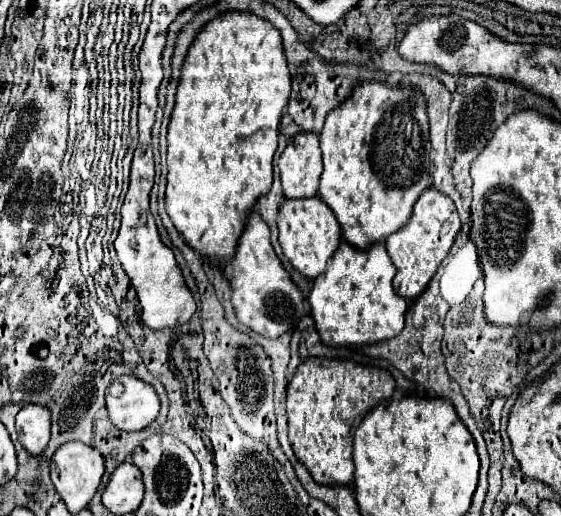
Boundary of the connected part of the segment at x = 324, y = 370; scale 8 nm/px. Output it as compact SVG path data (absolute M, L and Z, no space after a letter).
M309 357L299 365L287 385L289 441L317 483L337 487L353 481L353 431L363 415L377 403L391 399L393 391L395 381L385 369L323 357Z

